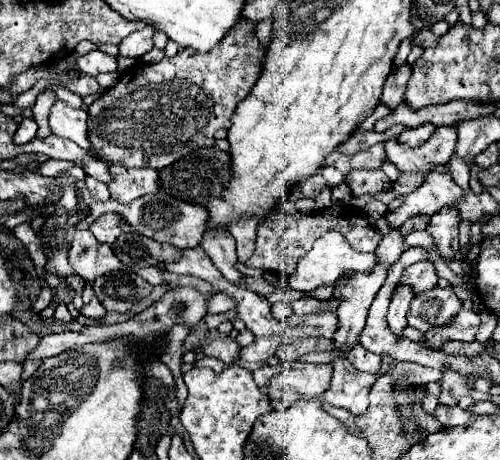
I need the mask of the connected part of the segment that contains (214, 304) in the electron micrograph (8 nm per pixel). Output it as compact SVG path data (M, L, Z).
M215 292L213 298L209 300L209 312L221 314L221 312L229 312L229 310L235 310L235 300L223 292Z

